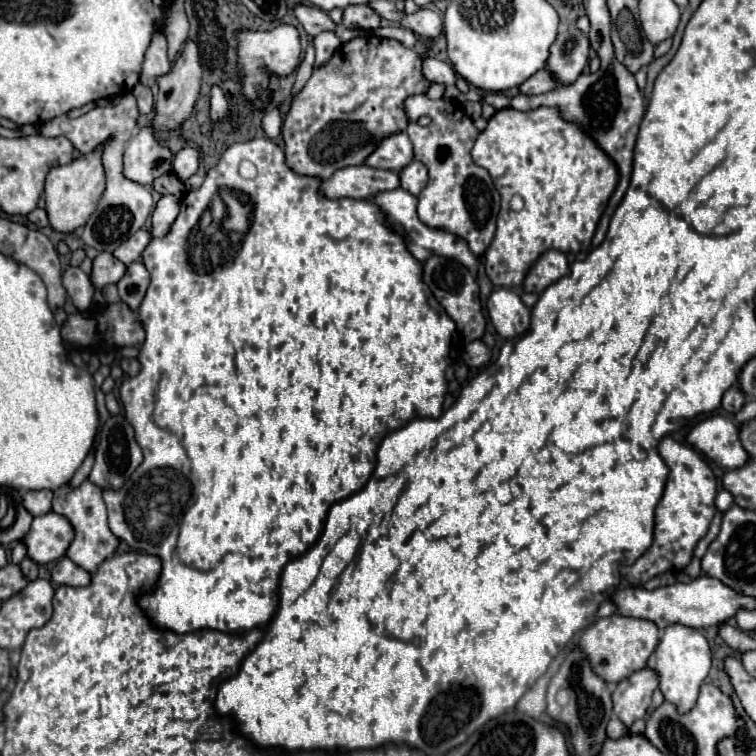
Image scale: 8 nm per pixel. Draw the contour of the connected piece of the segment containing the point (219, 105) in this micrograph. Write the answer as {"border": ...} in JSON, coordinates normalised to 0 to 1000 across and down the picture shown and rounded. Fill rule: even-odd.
{"border":[[[280,116],[280,132],[278,132],[278,153],[280,159],[291,161],[304,151],[304,140],[302,140],[302,130],[291,116]]]}

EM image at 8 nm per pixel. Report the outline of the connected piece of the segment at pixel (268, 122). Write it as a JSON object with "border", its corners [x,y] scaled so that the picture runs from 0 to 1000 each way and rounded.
{"border":[[[362,142],[349,152],[345,167],[353,181],[364,184],[372,176],[373,161],[370,146]]]}

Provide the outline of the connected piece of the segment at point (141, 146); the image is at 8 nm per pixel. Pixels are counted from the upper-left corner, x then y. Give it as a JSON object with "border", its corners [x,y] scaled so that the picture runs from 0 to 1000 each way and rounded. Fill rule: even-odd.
{"border":[[[198,167],[183,172],[177,183],[169,185],[164,198],[161,230],[180,243],[198,246],[209,233],[228,225],[225,198],[206,183]]]}

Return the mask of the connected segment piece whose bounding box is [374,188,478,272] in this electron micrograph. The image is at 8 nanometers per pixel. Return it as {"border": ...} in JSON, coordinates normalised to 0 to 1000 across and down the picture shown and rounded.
{"border":[[[524,249],[516,254],[503,254],[495,259],[495,267],[513,283],[516,299],[537,312],[537,325],[548,336],[550,344],[563,347],[569,339],[595,339],[595,341],[606,344],[608,349],[614,349],[616,354],[622,354],[622,360],[632,357],[632,339],[627,339],[627,333],[622,333],[619,320],[614,315],[595,310],[590,304],[582,304],[582,302],[569,302],[561,294],[556,294],[553,283],[550,283],[553,265],[550,265],[550,259],[542,259],[542,254],[537,254],[532,249]]]}

